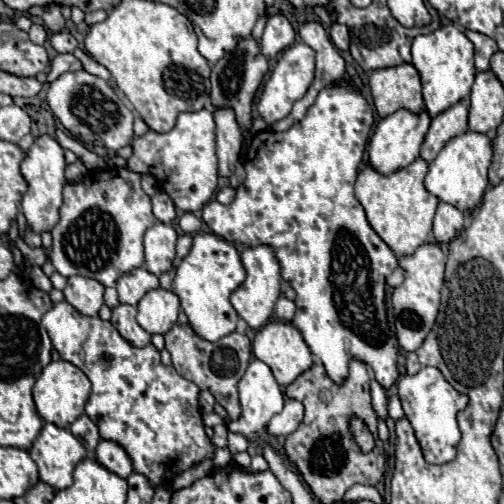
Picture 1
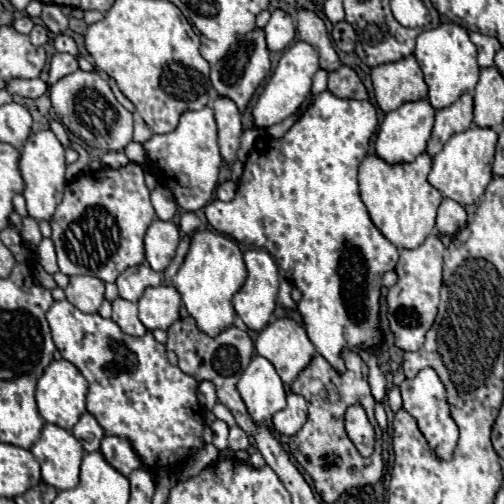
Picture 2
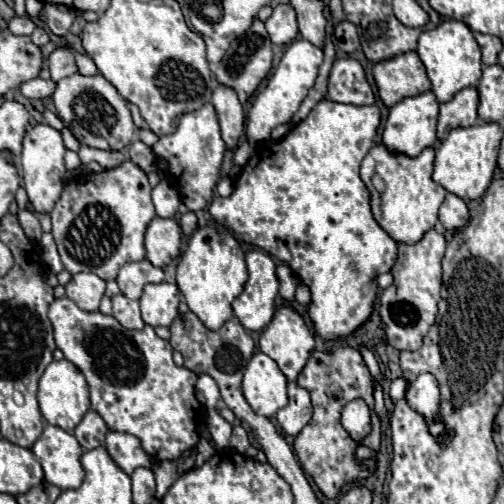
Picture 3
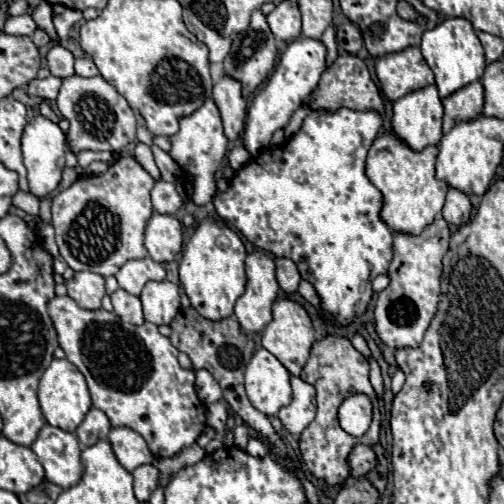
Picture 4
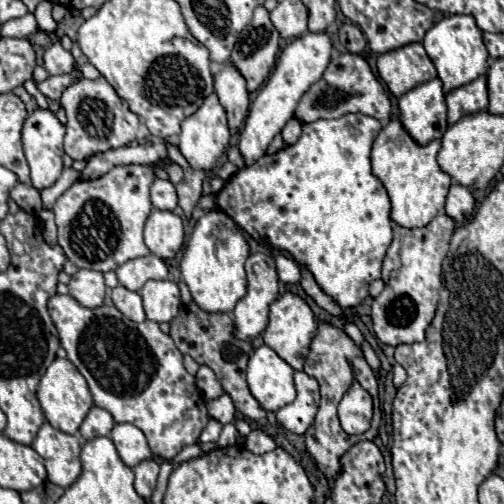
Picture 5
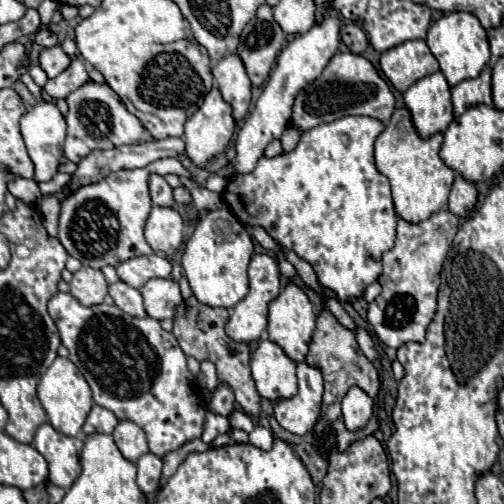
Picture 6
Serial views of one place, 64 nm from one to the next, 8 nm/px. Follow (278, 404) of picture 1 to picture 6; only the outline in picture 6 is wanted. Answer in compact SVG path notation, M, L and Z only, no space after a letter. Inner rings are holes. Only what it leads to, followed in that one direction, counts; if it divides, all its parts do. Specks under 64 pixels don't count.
M264 338L252 354L250 370L260 398L274 404L296 394L296 364L282 352L278 344L270 342L268 338Z

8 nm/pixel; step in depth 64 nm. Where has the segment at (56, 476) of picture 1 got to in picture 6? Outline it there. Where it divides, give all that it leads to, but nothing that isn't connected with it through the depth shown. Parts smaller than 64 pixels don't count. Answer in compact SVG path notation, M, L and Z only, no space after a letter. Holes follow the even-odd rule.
M42 424L34 436L34 448L48 462L48 480L64 490L68 490L80 476L80 450L82 440L66 436L52 428L52 424Z

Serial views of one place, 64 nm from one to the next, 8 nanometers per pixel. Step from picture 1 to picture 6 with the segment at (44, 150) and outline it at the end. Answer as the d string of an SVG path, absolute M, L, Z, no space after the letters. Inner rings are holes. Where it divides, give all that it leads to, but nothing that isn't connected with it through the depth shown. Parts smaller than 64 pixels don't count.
M42 100L22 116L20 128L22 128L22 138L26 144L28 156L34 164L34 182L40 184L40 182L52 180L54 174L58 172L60 158L62 158L62 146L64 146L64 138L66 138L66 120L62 118L60 110L52 102Z

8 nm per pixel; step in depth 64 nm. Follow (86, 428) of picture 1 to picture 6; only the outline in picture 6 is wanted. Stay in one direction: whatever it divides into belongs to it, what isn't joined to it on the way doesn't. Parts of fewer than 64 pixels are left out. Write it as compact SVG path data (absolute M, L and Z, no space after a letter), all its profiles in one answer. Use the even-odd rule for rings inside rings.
M92 406L88 418L82 426L82 432L84 434L96 434L96 432L110 434L116 428L116 424L118 424L118 418L110 410L106 410L102 406Z

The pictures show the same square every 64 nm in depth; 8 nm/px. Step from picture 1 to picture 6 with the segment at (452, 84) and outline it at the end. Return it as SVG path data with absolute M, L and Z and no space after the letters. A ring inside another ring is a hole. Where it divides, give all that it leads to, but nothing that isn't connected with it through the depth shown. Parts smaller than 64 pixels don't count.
M464 12L446 14L440 20L436 20L426 36L426 44L434 58L440 64L440 72L448 80L448 86L456 86L462 80L476 78L482 68L490 62L490 46L486 38L486 30L480 26L478 18L466 18Z

